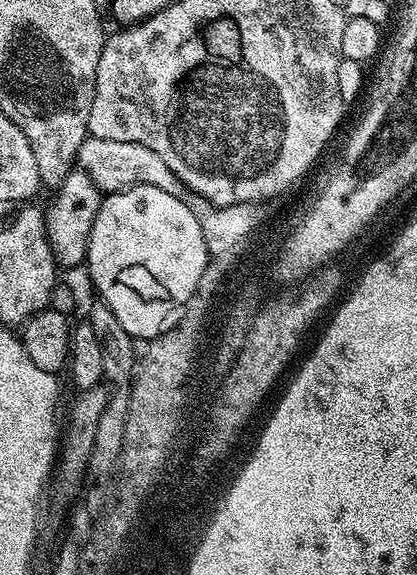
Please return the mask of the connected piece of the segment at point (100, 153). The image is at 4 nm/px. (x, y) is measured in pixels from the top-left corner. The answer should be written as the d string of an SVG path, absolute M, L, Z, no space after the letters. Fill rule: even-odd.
M89 136L83 142L83 146L79 146L75 164L80 171L85 172L97 191L102 194L122 192L125 188L134 186L155 186L175 196L183 188L175 178L175 174L167 170L163 158L159 158L155 150L147 150L147 146L139 146L137 142L115 142L111 138Z

